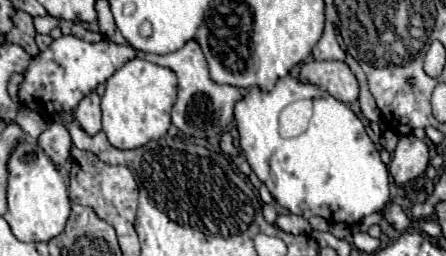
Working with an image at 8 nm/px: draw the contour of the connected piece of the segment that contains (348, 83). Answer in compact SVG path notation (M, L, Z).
M340 60L306 62L300 70L300 80L316 84L344 104L350 104L358 98L358 80L348 64Z

